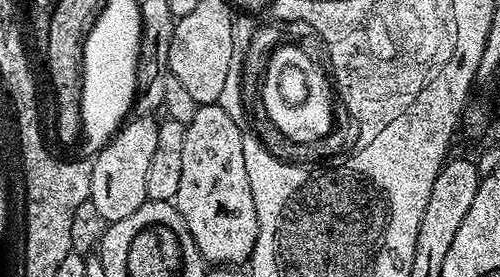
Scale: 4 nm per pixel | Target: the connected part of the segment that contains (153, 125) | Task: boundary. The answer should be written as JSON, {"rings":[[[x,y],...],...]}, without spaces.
{"rings":[[[139,114],[128,119],[108,144],[94,153],[91,165],[90,204],[97,206],[97,214],[107,221],[129,218],[147,201],[145,181],[149,178],[149,166],[157,151],[157,134],[160,121],[151,114]]]}

